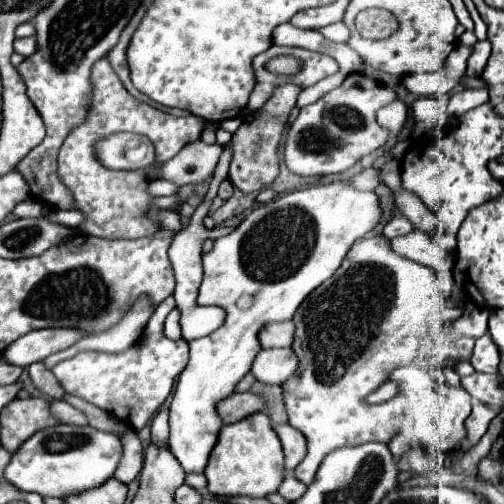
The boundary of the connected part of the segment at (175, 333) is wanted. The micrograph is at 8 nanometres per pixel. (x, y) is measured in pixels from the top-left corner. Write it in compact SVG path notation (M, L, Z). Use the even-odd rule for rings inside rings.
M177 308L167 316L163 332L165 332L165 336L167 336L167 338L171 338L171 340L181 338L181 330L179 330L179 312L177 312Z

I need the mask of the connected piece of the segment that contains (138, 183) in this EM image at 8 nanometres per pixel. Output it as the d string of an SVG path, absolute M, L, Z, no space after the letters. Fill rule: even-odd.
M101 58L93 68L93 104L89 116L85 124L73 129L59 150L59 178L73 192L77 208L85 212L87 218L79 230L99 238L143 238L161 230L161 224L149 218L149 212L155 210L153 196L143 184L155 180L155 170L165 160L171 160L185 144L199 140L203 128L203 120L197 116L171 116L129 96L109 60ZM115 132L137 132L147 136L155 146L155 164L137 172L117 172L105 168L95 156L93 146Z

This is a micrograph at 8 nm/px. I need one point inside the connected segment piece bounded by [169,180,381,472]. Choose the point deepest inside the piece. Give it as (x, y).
(259, 274)

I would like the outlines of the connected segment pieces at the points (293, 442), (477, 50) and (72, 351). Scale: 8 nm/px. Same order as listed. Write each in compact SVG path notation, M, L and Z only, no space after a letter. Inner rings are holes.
M273 424L273 430L277 432L281 444L283 444L283 452L285 452L285 468L293 470L307 454L307 444L305 444L305 436L289 426L289 424Z
M488 40L477 41L473 46L473 54L467 62L466 75L479 77L491 55L491 44Z
M139 300L131 308L131 312L127 312L123 316L123 322L117 324L117 326L113 326L113 330L107 330L105 334L97 334L97 336L85 336L77 344L73 344L71 348L67 348L67 350L63 350L59 354L49 356L49 360L45 360L43 364L47 368L53 368L53 364L61 362L63 358L71 358L71 356L75 356L77 352L83 352L83 350L113 352L113 354L125 352L127 348L131 348L139 340L145 324L147 324L147 320L153 314L153 310L155 308L151 304L147 304L147 300Z

